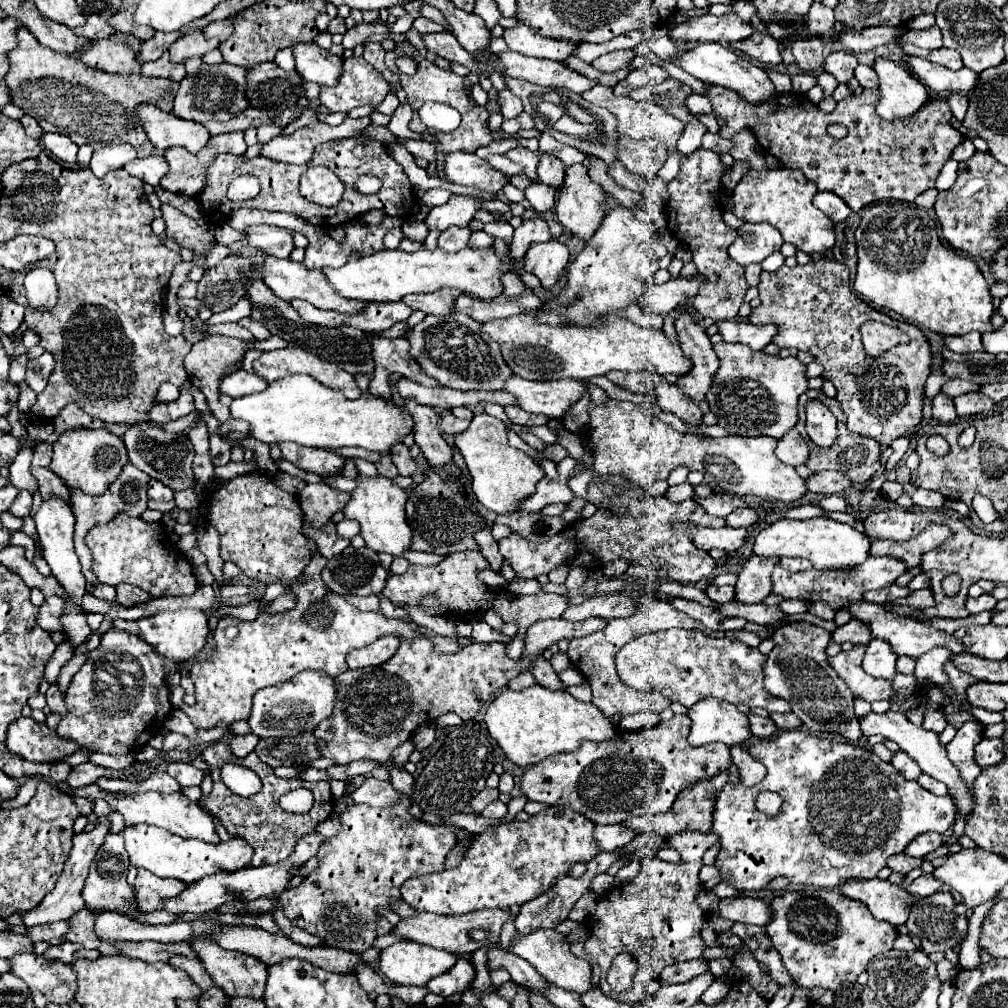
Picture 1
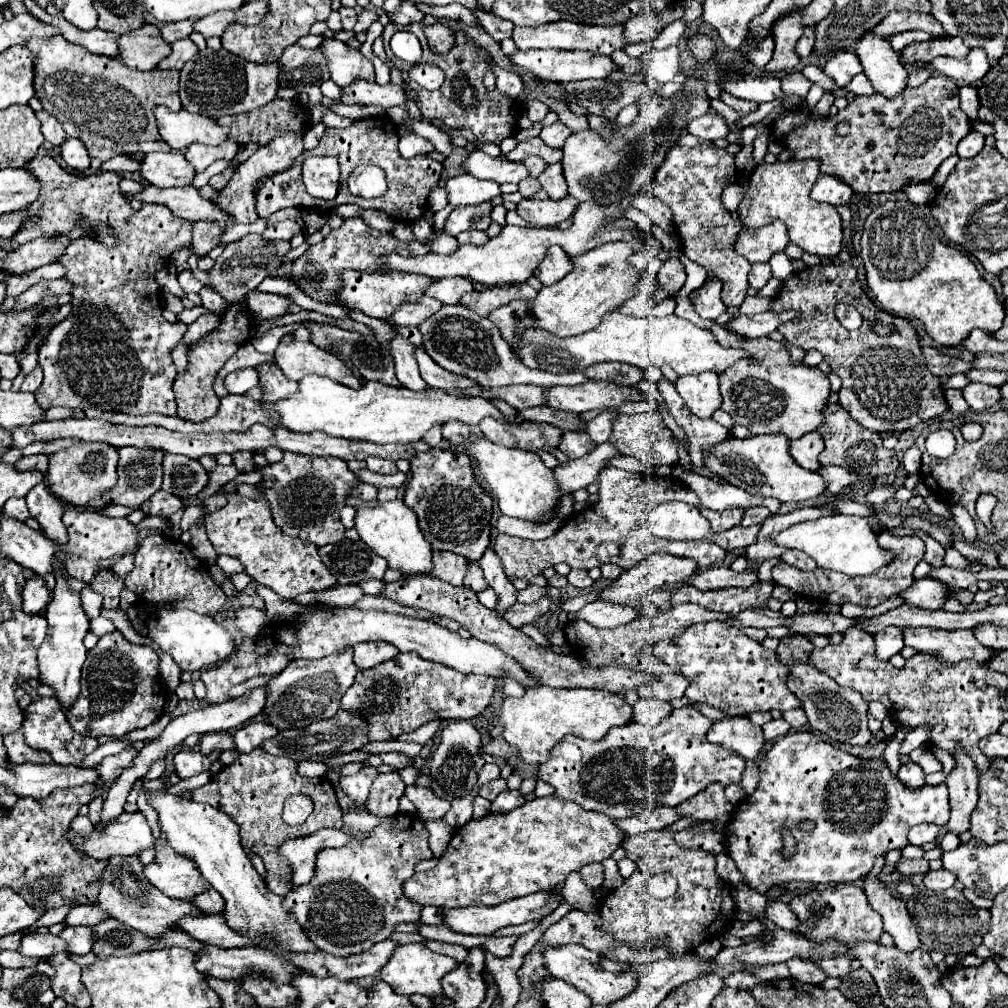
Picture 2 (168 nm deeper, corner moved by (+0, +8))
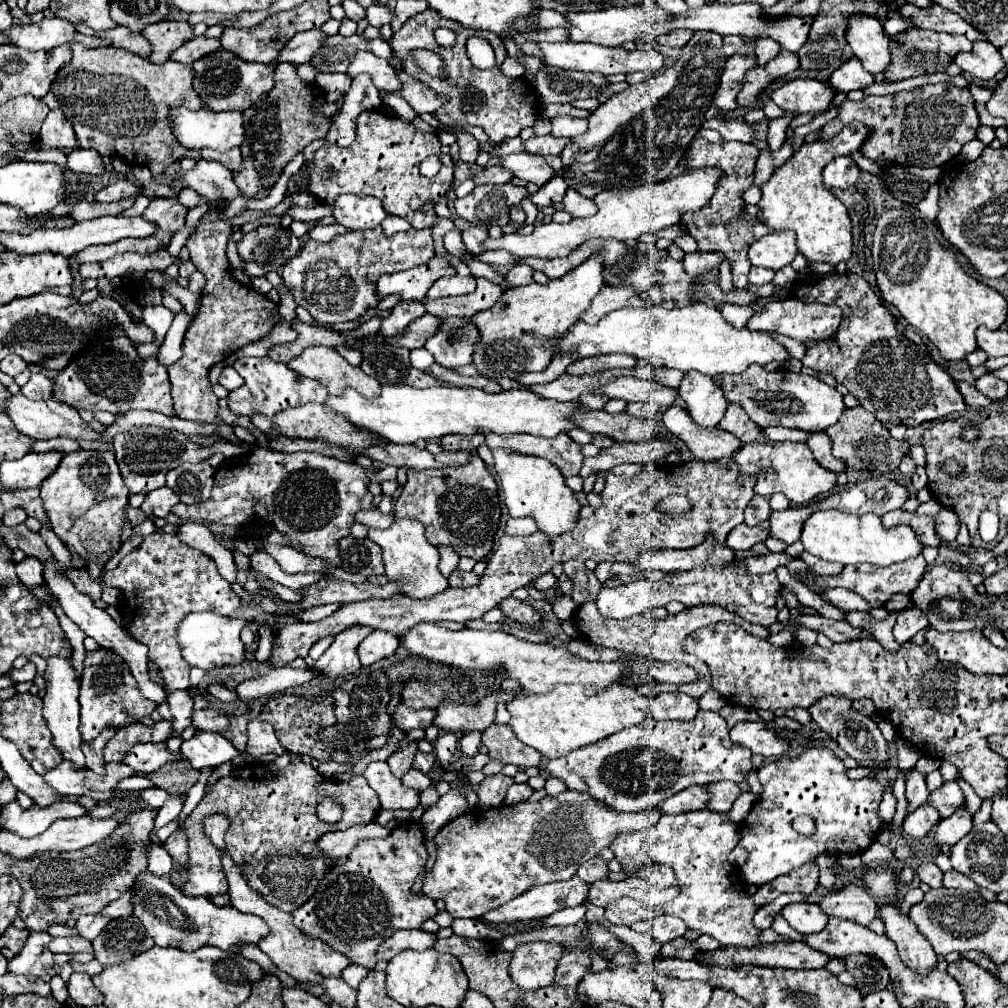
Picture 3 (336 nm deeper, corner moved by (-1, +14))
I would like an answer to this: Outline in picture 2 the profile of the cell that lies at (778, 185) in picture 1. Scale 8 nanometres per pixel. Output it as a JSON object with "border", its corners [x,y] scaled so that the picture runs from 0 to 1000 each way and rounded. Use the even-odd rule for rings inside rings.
{"border":[[[782,159],[768,163],[754,163],[748,167],[742,188],[732,204],[734,218],[748,226],[756,224],[762,216],[772,216],[780,222],[784,238],[792,242],[798,250],[810,252],[813,256],[825,256],[833,250],[835,240],[835,222],[833,212],[827,204],[804,198],[804,188],[813,175],[812,159]]]}

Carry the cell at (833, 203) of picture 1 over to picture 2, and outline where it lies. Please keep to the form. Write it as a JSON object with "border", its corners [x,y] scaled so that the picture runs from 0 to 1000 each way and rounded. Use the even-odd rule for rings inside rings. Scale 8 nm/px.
{"border":[[[813,173],[813,177],[810,179],[808,187],[806,187],[806,196],[810,200],[819,200],[825,204],[835,204],[843,198],[845,194],[845,187],[841,187],[841,183],[837,183],[835,179],[827,177],[827,175],[819,175]]]}

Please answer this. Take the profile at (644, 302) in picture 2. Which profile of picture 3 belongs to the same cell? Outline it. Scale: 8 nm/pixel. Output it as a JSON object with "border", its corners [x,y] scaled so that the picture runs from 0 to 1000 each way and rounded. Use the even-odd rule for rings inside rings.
{"border":[[[598,284],[598,288],[594,288],[594,292],[586,298],[586,304],[580,308],[576,317],[582,321],[590,321],[600,312],[614,308],[614,306],[620,306],[622,298],[626,294],[630,294],[630,292],[624,284]]]}

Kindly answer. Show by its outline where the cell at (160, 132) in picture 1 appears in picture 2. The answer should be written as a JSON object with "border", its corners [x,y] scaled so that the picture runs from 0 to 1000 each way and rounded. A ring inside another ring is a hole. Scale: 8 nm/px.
{"border":[[[165,105],[153,107],[153,117],[161,139],[173,149],[185,149],[188,143],[220,143],[226,137],[226,127],[214,123],[214,119],[188,113],[187,109],[173,111]]]}

